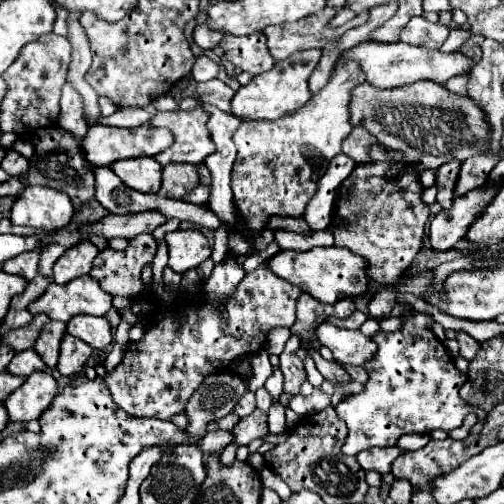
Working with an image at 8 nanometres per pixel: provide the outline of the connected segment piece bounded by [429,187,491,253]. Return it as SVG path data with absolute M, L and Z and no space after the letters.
M483 187L471 191L471 195L455 197L451 211L441 211L431 221L431 253L443 253L447 249L453 249L453 245L465 237L471 223L483 213L483 207L487 207L487 203L491 203L491 195L487 195Z

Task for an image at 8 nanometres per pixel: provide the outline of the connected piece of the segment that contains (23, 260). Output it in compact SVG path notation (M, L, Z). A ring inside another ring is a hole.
M31 251L25 255L17 255L15 259L9 259L3 265L5 273L13 273L13 275L21 275L27 281L33 281L37 271L39 271L39 251Z

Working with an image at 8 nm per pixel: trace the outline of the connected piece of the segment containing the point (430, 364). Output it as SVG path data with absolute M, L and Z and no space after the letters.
M405 307L401 311L401 321L397 331L377 331L371 337L379 345L379 351L371 363L363 365L369 373L365 391L345 397L335 407L339 419L343 419L349 429L341 447L345 455L357 455L369 447L391 447L405 433L431 433L433 429L451 431L461 427L469 413L477 415L477 423L471 427L473 435L479 433L485 423L485 411L471 407L459 397L459 387L467 377L455 369L453 357L433 335L433 317Z

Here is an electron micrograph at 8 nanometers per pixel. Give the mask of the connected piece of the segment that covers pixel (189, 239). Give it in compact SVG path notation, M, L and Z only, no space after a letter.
M177 229L165 235L169 247L169 267L177 273L199 267L205 259L211 257L211 247L205 235L193 229Z

